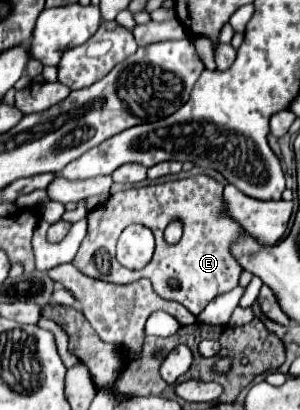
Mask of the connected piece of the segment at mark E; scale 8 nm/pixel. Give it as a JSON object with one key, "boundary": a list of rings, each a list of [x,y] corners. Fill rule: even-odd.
{"boundary":[[[199,174],[195,178],[171,180],[163,184],[129,188],[111,194],[103,206],[87,214],[89,228],[77,256],[73,258],[75,268],[79,268],[83,274],[91,278],[99,278],[113,284],[129,284],[139,278],[149,278],[153,290],[161,298],[181,302],[193,316],[199,316],[199,312],[215,296],[239,286],[239,276],[243,272],[241,264],[231,254],[229,246],[245,232],[245,228],[227,214],[223,188],[225,186],[215,178]],[[173,218],[183,220],[183,238],[177,244],[167,244],[163,238],[163,230]],[[129,224],[149,226],[157,242],[153,260],[143,270],[135,272],[123,268],[115,258],[117,238]],[[171,280],[177,280],[179,288],[169,286]]]}

